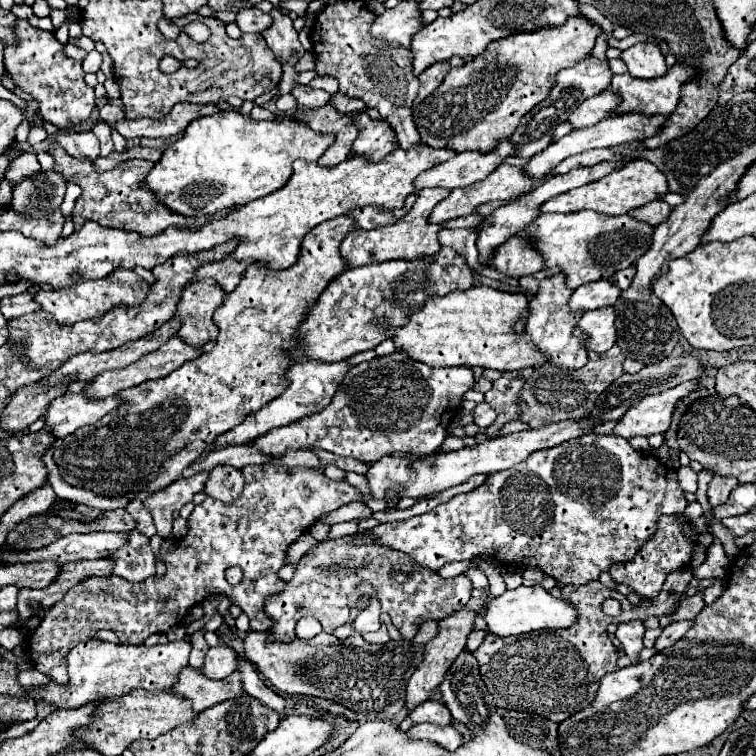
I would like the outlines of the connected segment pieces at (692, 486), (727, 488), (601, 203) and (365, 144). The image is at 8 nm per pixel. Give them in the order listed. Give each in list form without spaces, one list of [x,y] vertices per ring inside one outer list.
[[[680,467],[678,469],[678,481],[680,481],[680,487],[688,493],[696,493],[698,489],[698,483],[696,483],[696,473],[690,469],[690,467]]]
[[[714,477],[714,479],[710,481],[710,487],[708,487],[708,501],[710,501],[710,505],[712,505],[712,507],[716,507],[716,505],[726,503],[726,499],[728,499],[730,491],[732,491],[736,485],[738,485],[738,481],[736,481],[736,479],[722,479],[722,477]]]
[[[638,159],[638,161],[630,161],[630,163],[622,165],[620,169],[606,175],[604,179],[598,179],[594,183],[580,187],[580,189],[566,191],[562,195],[548,199],[540,209],[542,209],[542,213],[574,213],[574,211],[594,209],[604,215],[624,215],[632,209],[638,209],[646,203],[660,199],[666,193],[668,193],[668,183],[666,183],[664,175],[650,161]]]
[[[360,113],[354,119],[360,135],[354,141],[354,153],[364,153],[370,161],[382,161],[392,149],[398,147],[396,135],[386,119],[372,121],[366,113]]]

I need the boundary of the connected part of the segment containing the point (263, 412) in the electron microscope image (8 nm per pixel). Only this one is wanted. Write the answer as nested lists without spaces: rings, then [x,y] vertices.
[[[340,361],[340,363],[296,363],[294,367],[288,369],[288,379],[290,385],[288,389],[272,399],[268,405],[264,405],[262,409],[258,409],[256,413],[250,413],[238,427],[230,429],[228,433],[220,435],[214,445],[216,447],[230,447],[230,445],[244,445],[250,439],[256,439],[264,433],[268,433],[274,427],[282,427],[282,425],[290,425],[302,417],[314,415],[318,411],[322,411],[334,397],[336,387],[340,385],[340,381],[344,379],[344,375],[348,373],[350,363],[348,361]]]

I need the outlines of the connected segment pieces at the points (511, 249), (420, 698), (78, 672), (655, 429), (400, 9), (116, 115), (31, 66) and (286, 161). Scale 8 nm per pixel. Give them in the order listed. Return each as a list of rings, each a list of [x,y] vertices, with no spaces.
[[[512,237],[496,249],[490,265],[508,277],[524,277],[540,271],[544,267],[544,259],[540,259],[540,255],[536,255],[536,251],[532,251],[524,239]]]
[[[474,589],[468,605],[462,611],[452,613],[452,617],[448,617],[448,619],[444,619],[444,621],[438,623],[438,635],[430,643],[426,643],[424,663],[414,671],[412,679],[408,681],[408,687],[406,687],[406,709],[408,709],[408,713],[412,709],[416,709],[420,703],[428,701],[428,695],[432,695],[432,691],[438,691],[438,687],[444,681],[444,675],[446,675],[448,667],[456,661],[456,655],[460,655],[460,651],[464,649],[466,637],[472,631],[472,625],[474,625],[476,615],[488,605],[488,595],[490,593],[486,589]]]
[[[90,639],[86,643],[76,645],[68,653],[68,685],[58,685],[50,681],[50,685],[42,689],[28,691],[30,697],[46,703],[54,703],[62,709],[76,709],[96,699],[108,699],[112,695],[126,695],[134,689],[146,691],[166,691],[176,683],[176,675],[188,665],[190,655],[190,641],[172,641],[166,645],[116,645],[108,641]]]
[[[694,379],[674,389],[668,389],[664,393],[644,397],[620,419],[620,423],[614,427],[612,433],[624,439],[630,439],[636,435],[650,437],[654,433],[666,433],[678,401],[690,395],[696,387],[698,387],[698,381]]]
[[[416,1],[398,3],[394,9],[386,9],[376,17],[372,25],[372,37],[380,37],[386,41],[400,43],[402,47],[410,47],[412,35],[422,27],[422,13]]]
[[[106,103],[100,107],[100,119],[106,123],[116,123],[116,121],[124,119],[124,111],[116,103]]]
[[[20,19],[16,25],[16,37],[20,41],[18,45],[4,47],[4,67],[18,89],[30,93],[34,99],[40,101],[40,115],[58,129],[68,129],[76,123],[88,121],[96,97],[94,89],[84,83],[82,63],[64,57],[62,45],[52,33],[36,29],[24,19]]]
[[[220,111],[216,115],[194,119],[188,125],[186,135],[182,135],[164,151],[162,159],[152,167],[142,185],[148,185],[162,203],[184,217],[210,215],[220,209],[242,205],[278,191],[280,187],[284,187],[284,183],[288,183],[294,159],[318,161],[332,143],[334,135],[312,131],[306,123],[300,123],[290,115],[286,115],[284,119],[278,117],[274,121],[256,121],[250,115],[242,115],[236,111]]]

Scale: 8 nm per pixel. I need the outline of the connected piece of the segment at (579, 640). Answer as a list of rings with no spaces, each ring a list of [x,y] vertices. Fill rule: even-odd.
[[[678,569],[668,575],[658,597],[644,599],[638,607],[632,607],[620,591],[612,591],[604,587],[600,581],[592,581],[580,587],[562,587],[562,597],[568,599],[580,613],[576,625],[560,631],[532,631],[532,635],[518,637],[496,637],[488,633],[480,649],[474,653],[480,667],[480,677],[486,683],[498,707],[528,711],[544,715],[550,721],[562,723],[564,719],[582,711],[594,701],[602,675],[616,671],[618,655],[612,641],[608,639],[606,627],[610,623],[662,617],[670,613],[674,605],[682,599],[690,581],[692,571]],[[610,597],[618,599],[622,605],[622,613],[618,617],[610,617],[602,611],[602,603]]]

